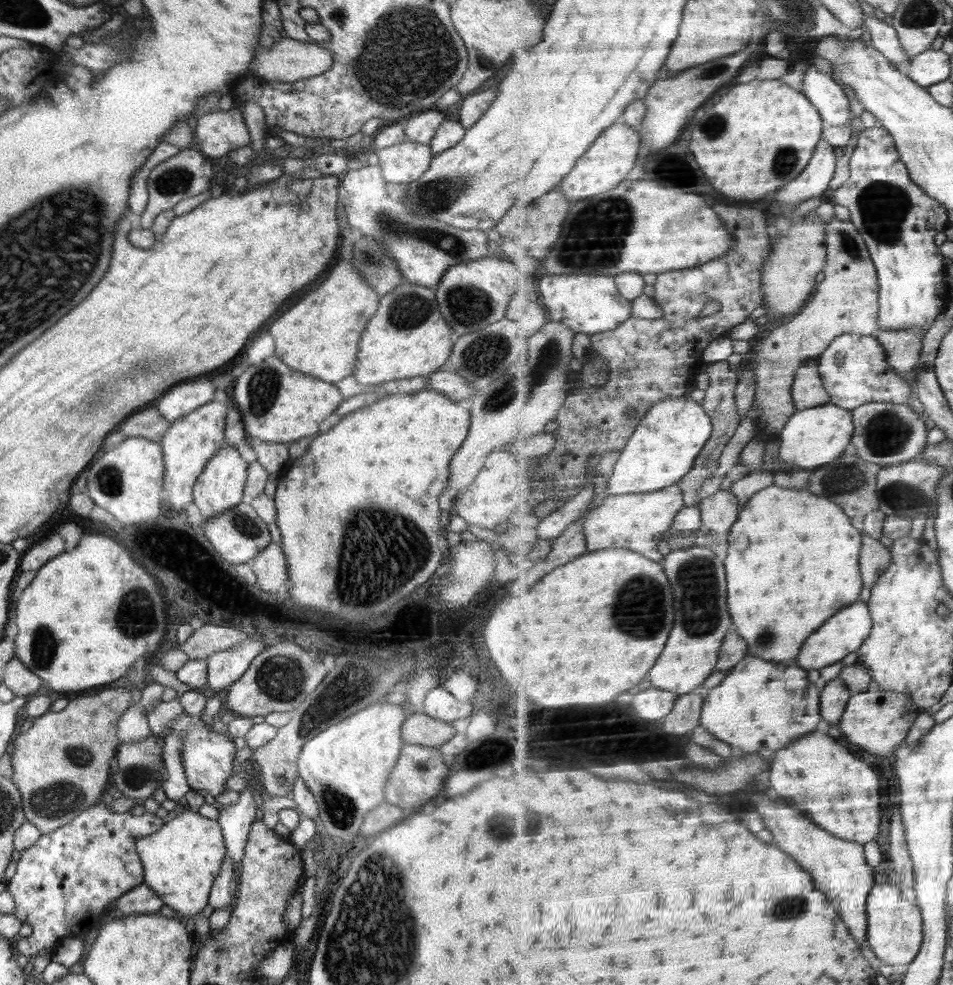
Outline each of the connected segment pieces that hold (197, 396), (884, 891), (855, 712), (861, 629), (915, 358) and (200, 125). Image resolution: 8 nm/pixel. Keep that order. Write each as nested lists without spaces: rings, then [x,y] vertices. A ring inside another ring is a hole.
[[[208,375],[186,380],[180,386],[173,386],[158,400],[158,412],[170,423],[196,410],[203,404],[214,401],[214,379]]]
[[[880,884],[869,898],[869,943],[889,965],[912,964],[925,943],[925,919],[922,908],[904,898],[902,890],[892,884]]]
[[[875,687],[850,699],[845,715],[841,720],[840,728],[848,736],[850,742],[868,748],[874,754],[888,756],[896,752],[904,740],[909,738],[910,731],[917,723],[918,717],[925,712],[909,693],[882,690]]]
[[[860,600],[856,604],[845,608],[844,612],[840,612],[838,616],[834,616],[824,627],[819,628],[806,641],[795,662],[805,669],[819,671],[836,664],[836,662],[841,662],[846,656],[850,656],[852,652],[858,652],[866,644],[873,633],[874,625],[875,620],[869,603]]]
[[[884,330],[878,332],[882,346],[888,351],[888,364],[900,376],[907,378],[912,370],[918,368],[922,350],[924,350],[924,333],[918,330]]]
[[[238,108],[226,112],[215,109],[198,118],[194,136],[198,150],[210,159],[220,158],[231,150],[252,146],[252,138]]]

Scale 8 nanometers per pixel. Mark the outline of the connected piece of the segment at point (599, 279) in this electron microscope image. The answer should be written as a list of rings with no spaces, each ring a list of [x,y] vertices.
[[[582,273],[572,276],[540,275],[535,288],[544,306],[548,308],[550,320],[569,325],[577,333],[591,335],[616,330],[633,316],[633,301],[622,296],[618,276],[594,276]]]

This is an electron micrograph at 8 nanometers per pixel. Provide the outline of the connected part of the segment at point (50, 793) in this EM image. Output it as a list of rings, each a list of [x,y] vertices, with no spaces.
[[[119,685],[113,689],[101,689],[90,696],[79,696],[70,701],[62,711],[46,711],[34,721],[28,731],[21,732],[13,742],[13,749],[10,749],[12,780],[21,794],[24,816],[41,834],[54,832],[102,800],[102,793],[110,785],[110,760],[117,754],[121,744],[116,725],[131,706],[130,701],[131,687]]]

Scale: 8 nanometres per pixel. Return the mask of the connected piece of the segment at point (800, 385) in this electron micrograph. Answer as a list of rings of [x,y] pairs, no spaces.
[[[821,358],[810,360],[798,369],[793,395],[798,411],[832,402],[832,396],[821,375]]]

